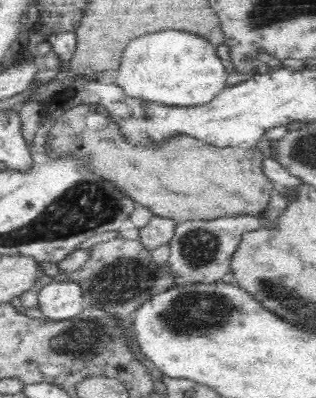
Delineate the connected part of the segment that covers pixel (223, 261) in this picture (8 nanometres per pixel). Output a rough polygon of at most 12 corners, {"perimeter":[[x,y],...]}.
{"perimeter":[[255,216],[180,222],[168,264],[178,281],[231,272]]}

